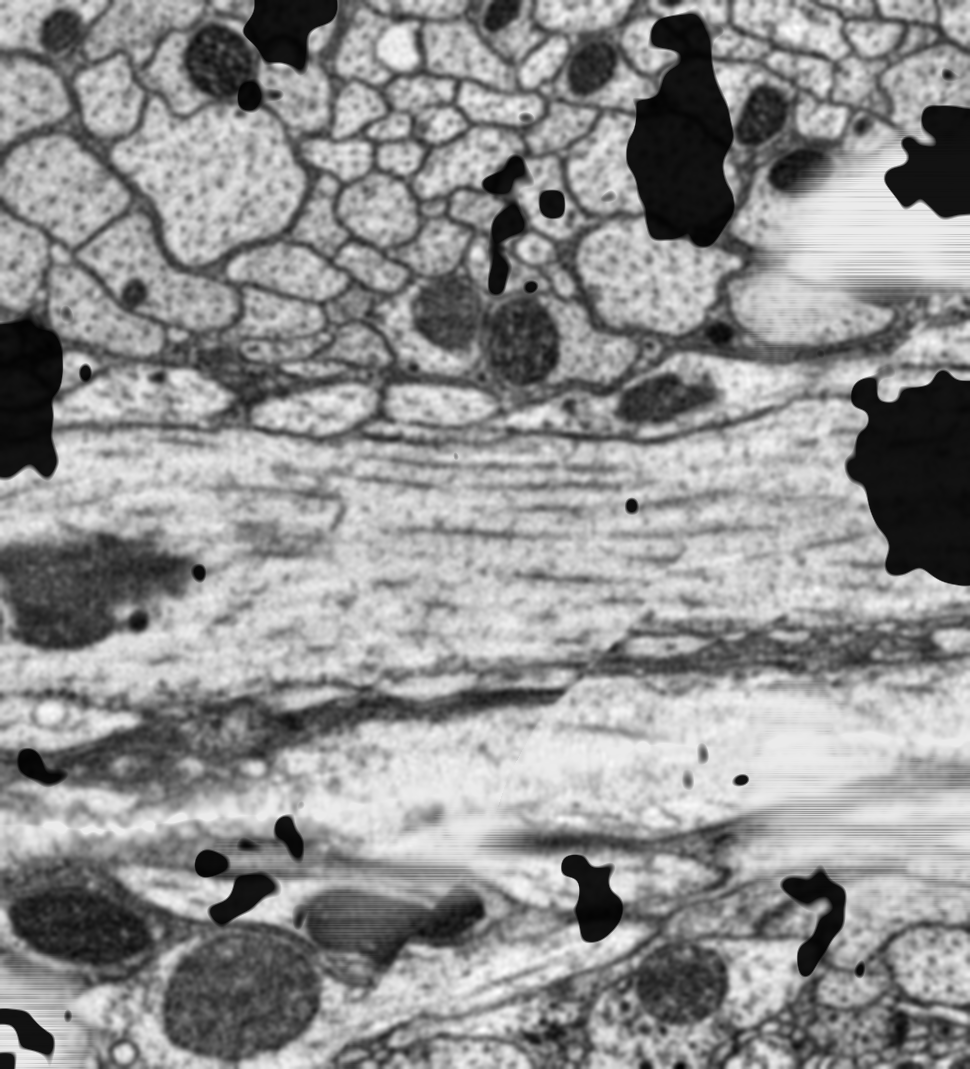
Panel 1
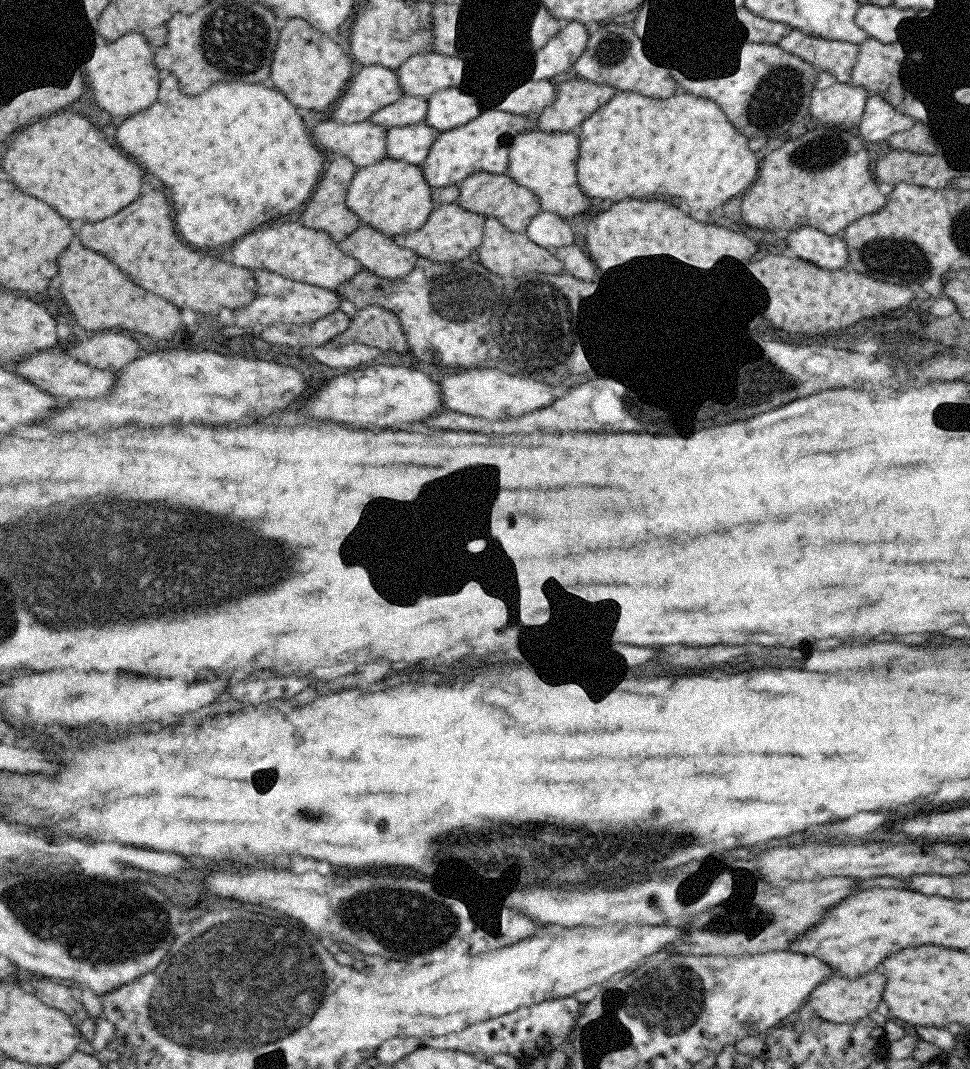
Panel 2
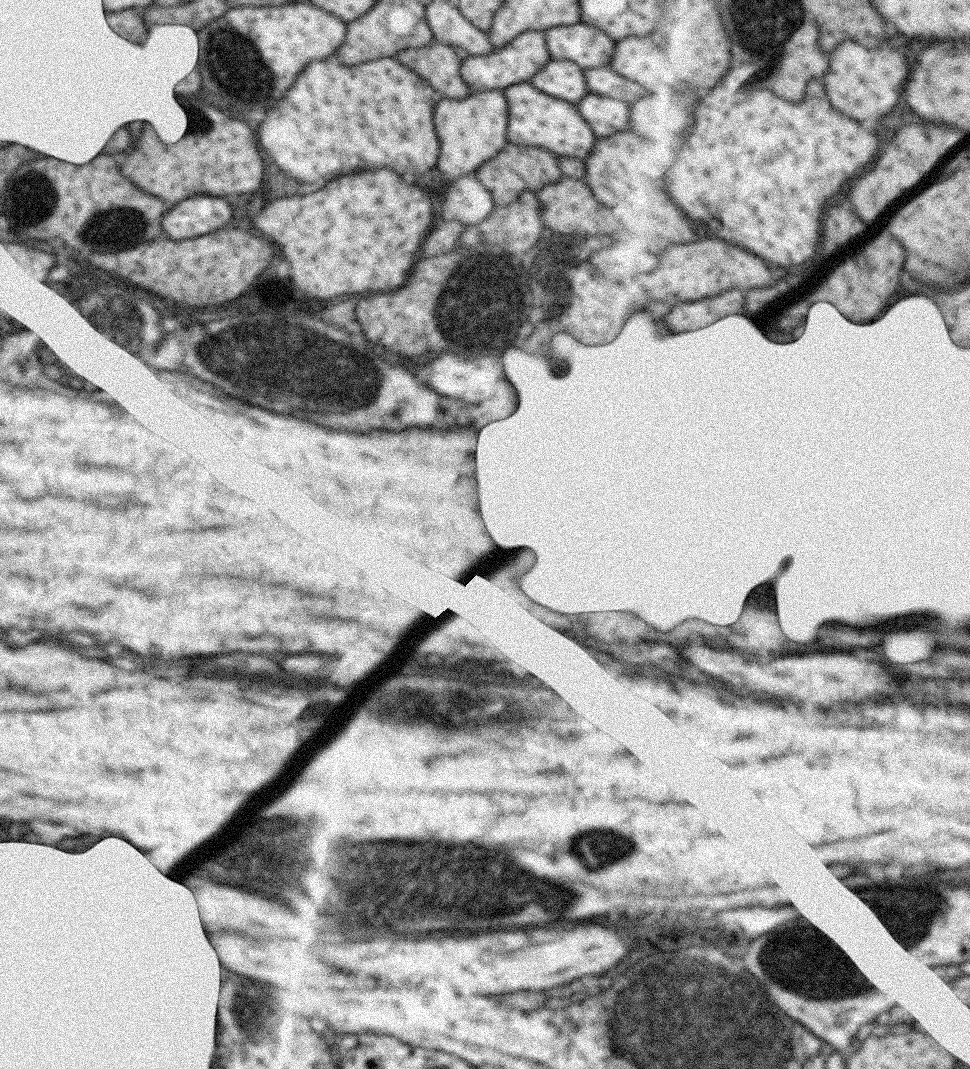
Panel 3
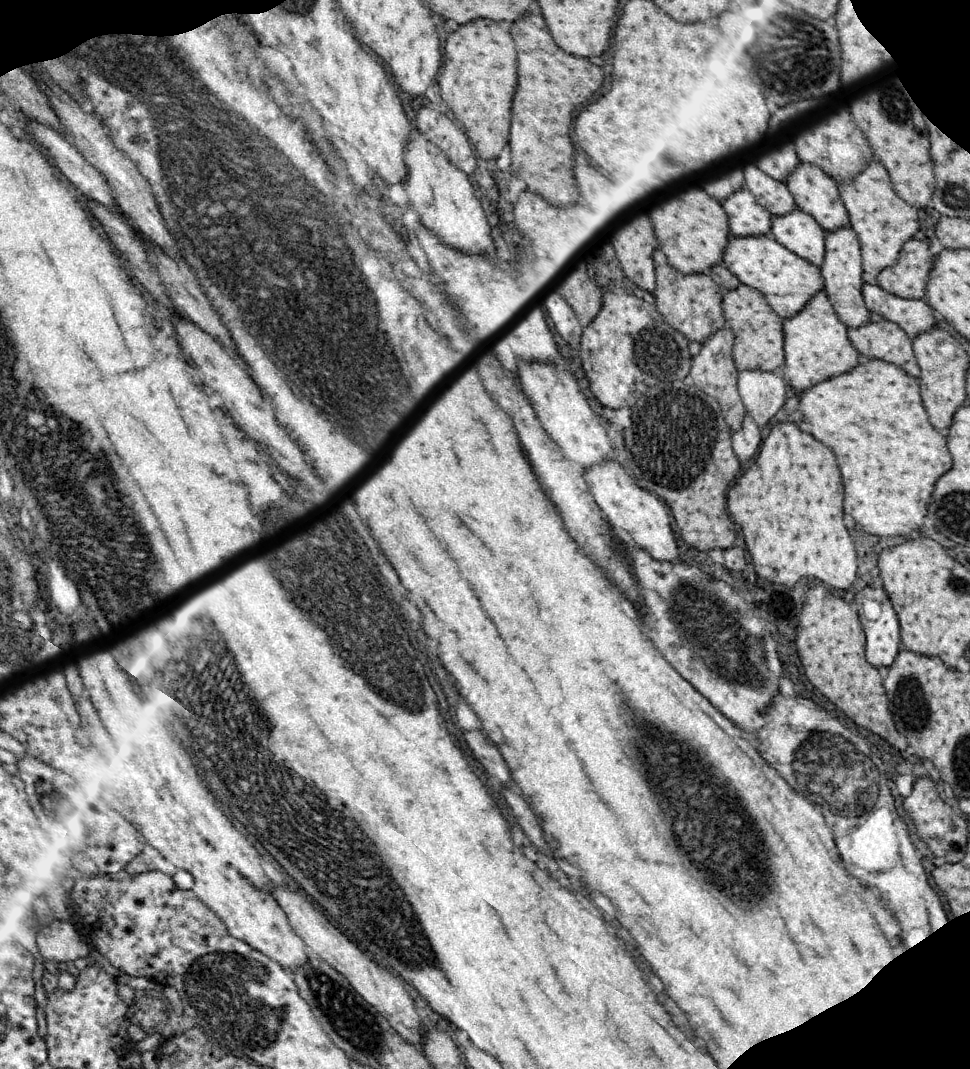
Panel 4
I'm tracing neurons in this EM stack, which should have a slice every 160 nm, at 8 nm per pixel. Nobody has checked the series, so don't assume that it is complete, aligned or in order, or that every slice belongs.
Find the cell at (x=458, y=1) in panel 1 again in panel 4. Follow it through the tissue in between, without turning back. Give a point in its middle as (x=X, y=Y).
(x=888, y=116)

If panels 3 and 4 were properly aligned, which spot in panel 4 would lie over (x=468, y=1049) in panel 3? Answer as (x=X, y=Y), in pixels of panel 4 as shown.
(x=55, y=754)

